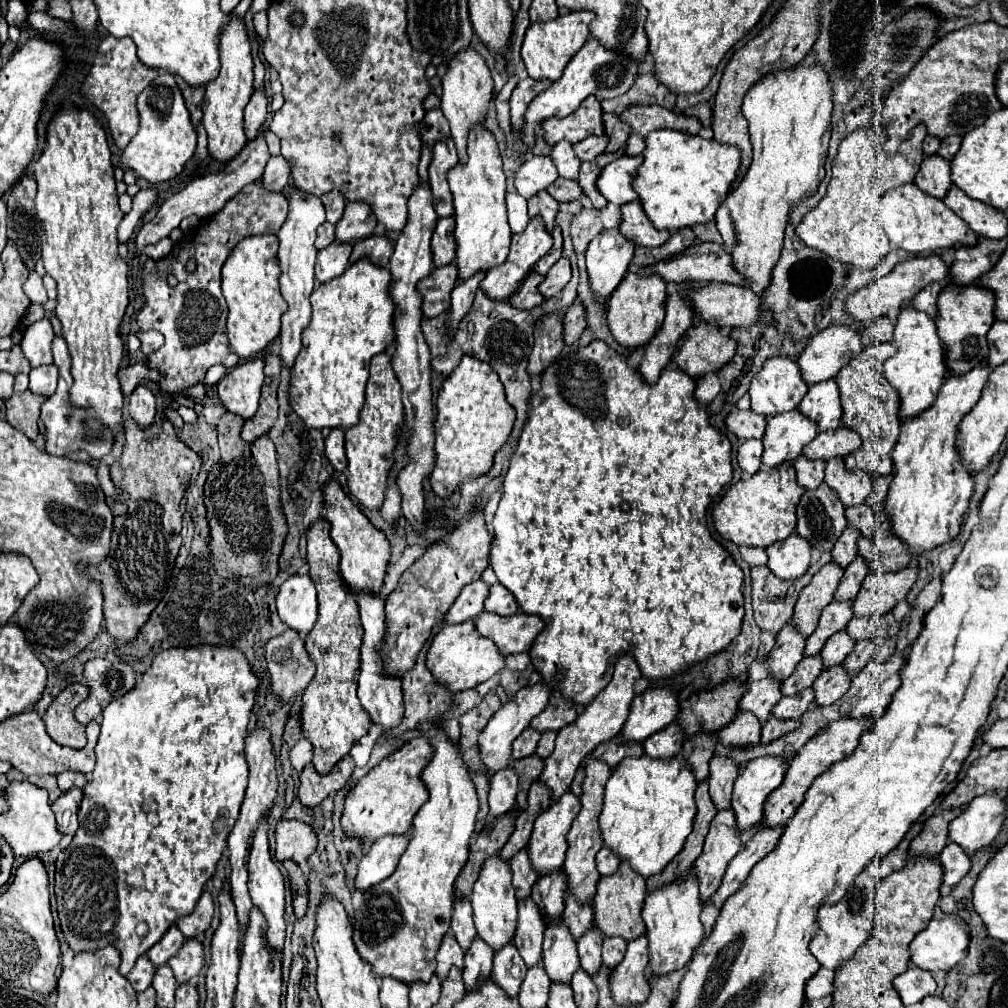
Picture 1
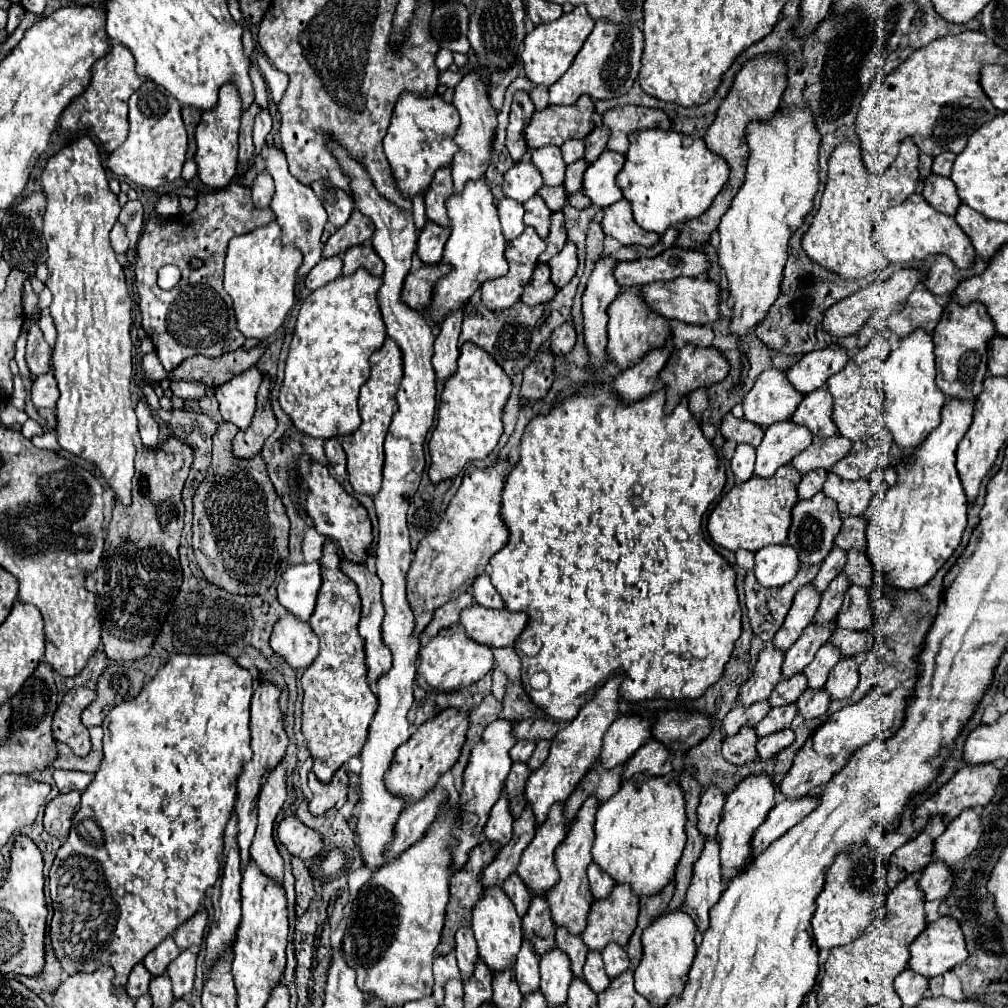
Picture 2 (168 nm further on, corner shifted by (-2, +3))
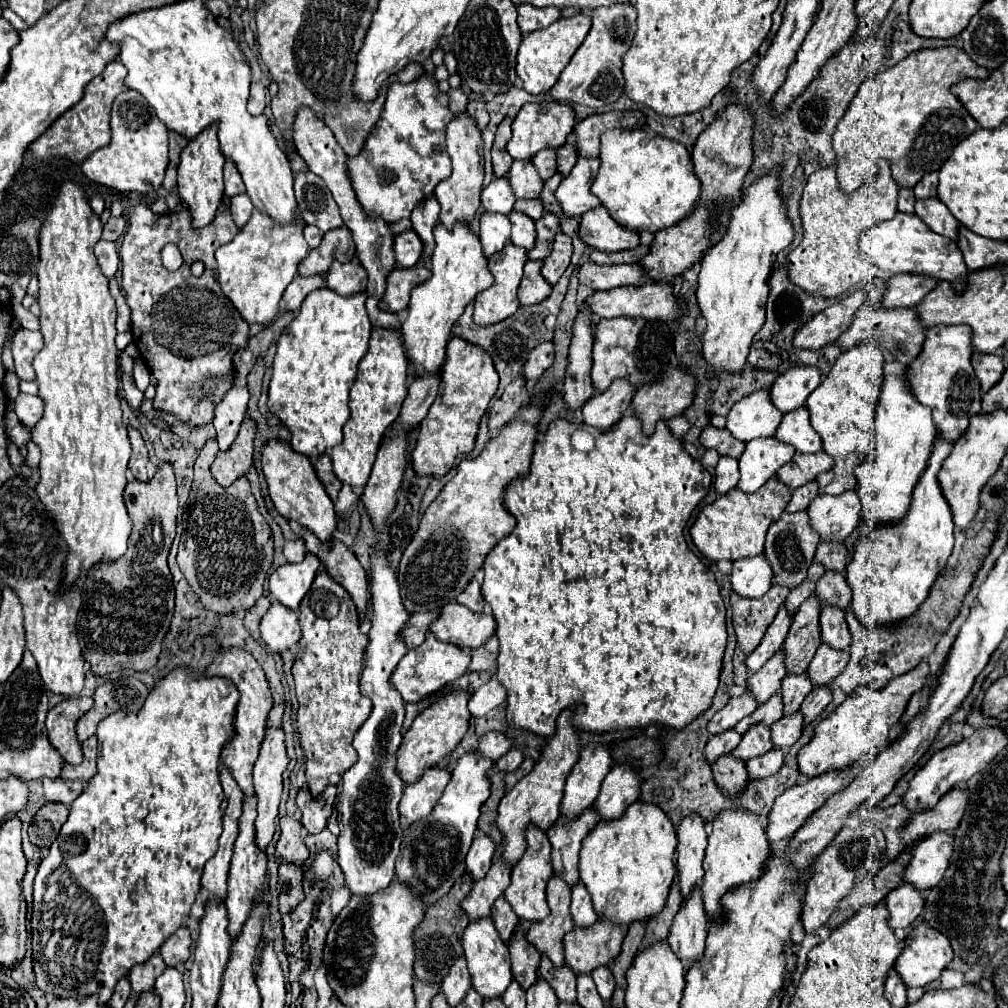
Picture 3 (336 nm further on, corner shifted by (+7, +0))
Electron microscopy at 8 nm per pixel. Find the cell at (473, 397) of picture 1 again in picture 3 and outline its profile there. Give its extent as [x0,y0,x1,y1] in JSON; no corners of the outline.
[411,337,499,477]

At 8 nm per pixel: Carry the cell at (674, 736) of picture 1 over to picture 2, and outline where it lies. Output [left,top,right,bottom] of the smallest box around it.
[592,740,686,896]

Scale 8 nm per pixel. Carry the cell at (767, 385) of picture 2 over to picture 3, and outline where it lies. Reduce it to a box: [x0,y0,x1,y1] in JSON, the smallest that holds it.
[727,389,783,441]

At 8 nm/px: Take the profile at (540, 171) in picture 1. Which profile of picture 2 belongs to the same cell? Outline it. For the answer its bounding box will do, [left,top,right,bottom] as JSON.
[502,162,542,202]

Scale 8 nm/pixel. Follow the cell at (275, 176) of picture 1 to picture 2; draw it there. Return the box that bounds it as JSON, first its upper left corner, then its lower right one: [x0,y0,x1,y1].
[252,172,274,208]

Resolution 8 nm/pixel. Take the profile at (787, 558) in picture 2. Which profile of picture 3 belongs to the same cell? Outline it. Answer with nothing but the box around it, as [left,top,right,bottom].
[731,555,773,599]

